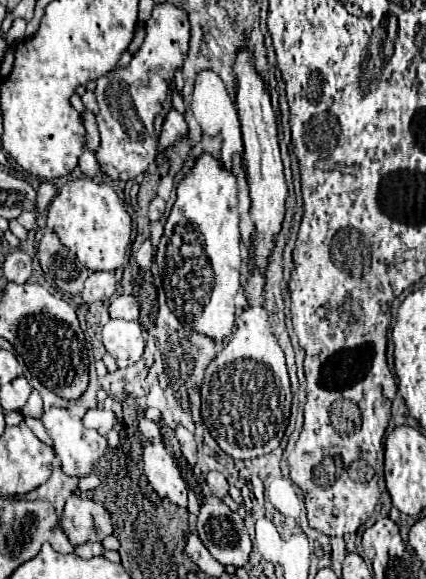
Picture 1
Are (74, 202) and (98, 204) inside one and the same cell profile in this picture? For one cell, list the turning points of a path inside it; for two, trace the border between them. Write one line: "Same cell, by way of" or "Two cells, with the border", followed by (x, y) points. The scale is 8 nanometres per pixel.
Same cell, by way of (86, 200)

